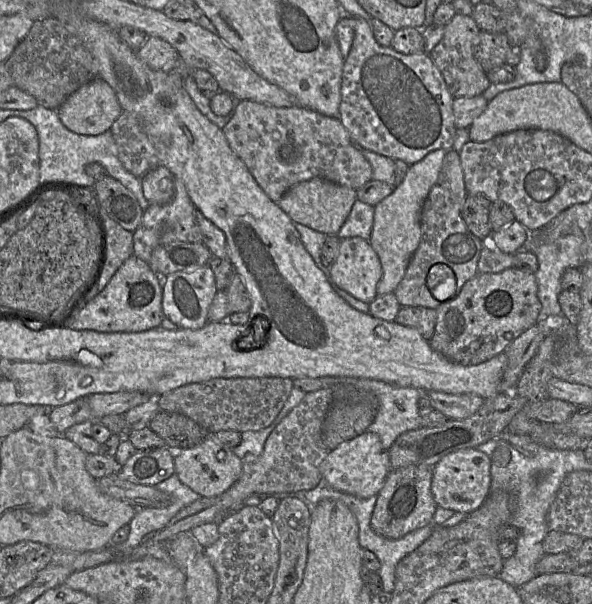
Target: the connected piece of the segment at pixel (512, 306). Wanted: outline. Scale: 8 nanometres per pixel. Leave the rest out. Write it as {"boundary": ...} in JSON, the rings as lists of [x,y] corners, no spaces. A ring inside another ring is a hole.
{"boundary":[[[517,267],[500,273],[477,274],[462,287],[457,295],[442,302],[436,309],[437,321],[430,345],[451,362],[463,366],[479,365],[503,353],[515,339],[535,325],[541,308],[537,279],[534,274]]]}

